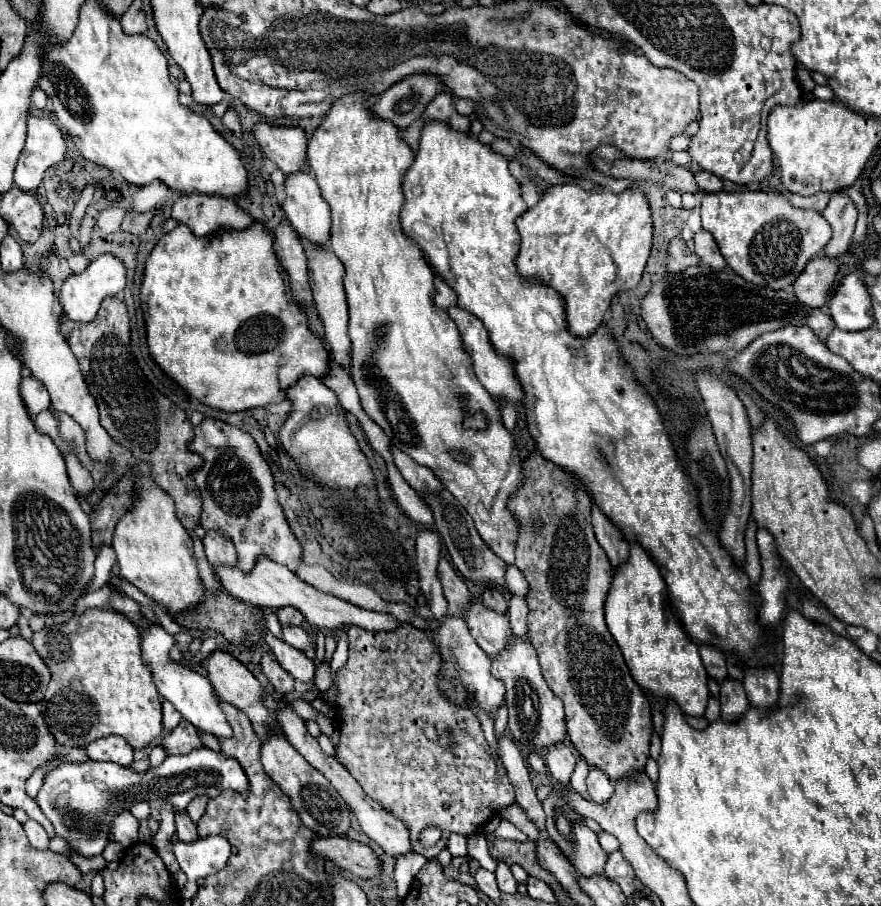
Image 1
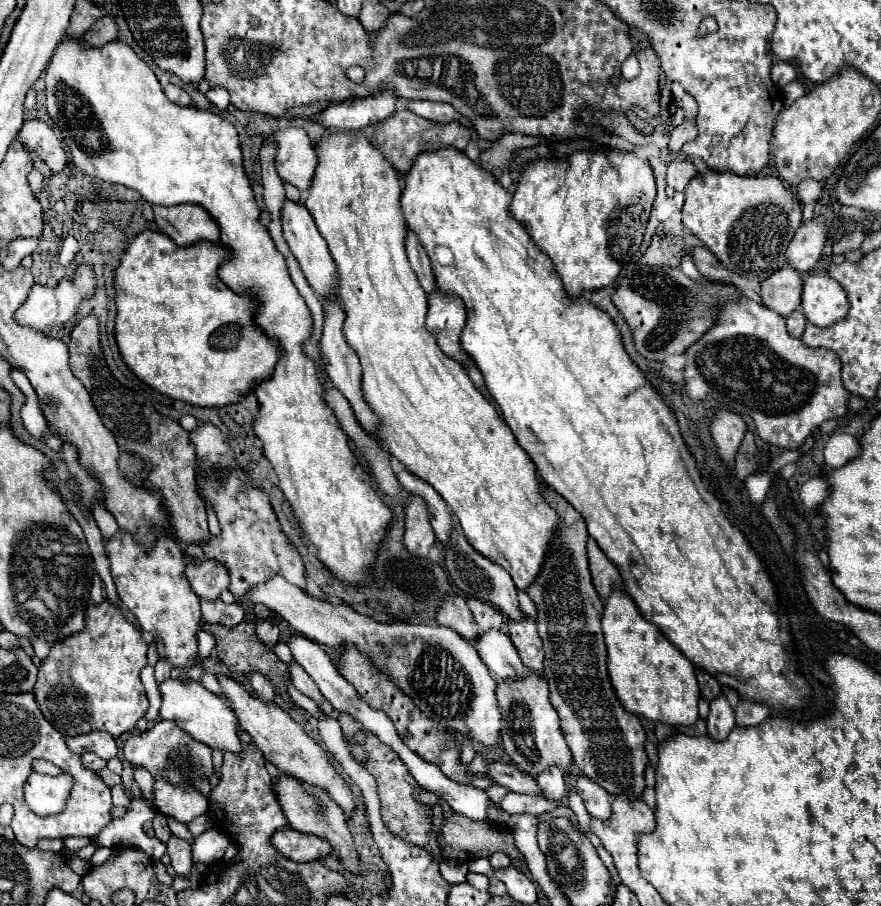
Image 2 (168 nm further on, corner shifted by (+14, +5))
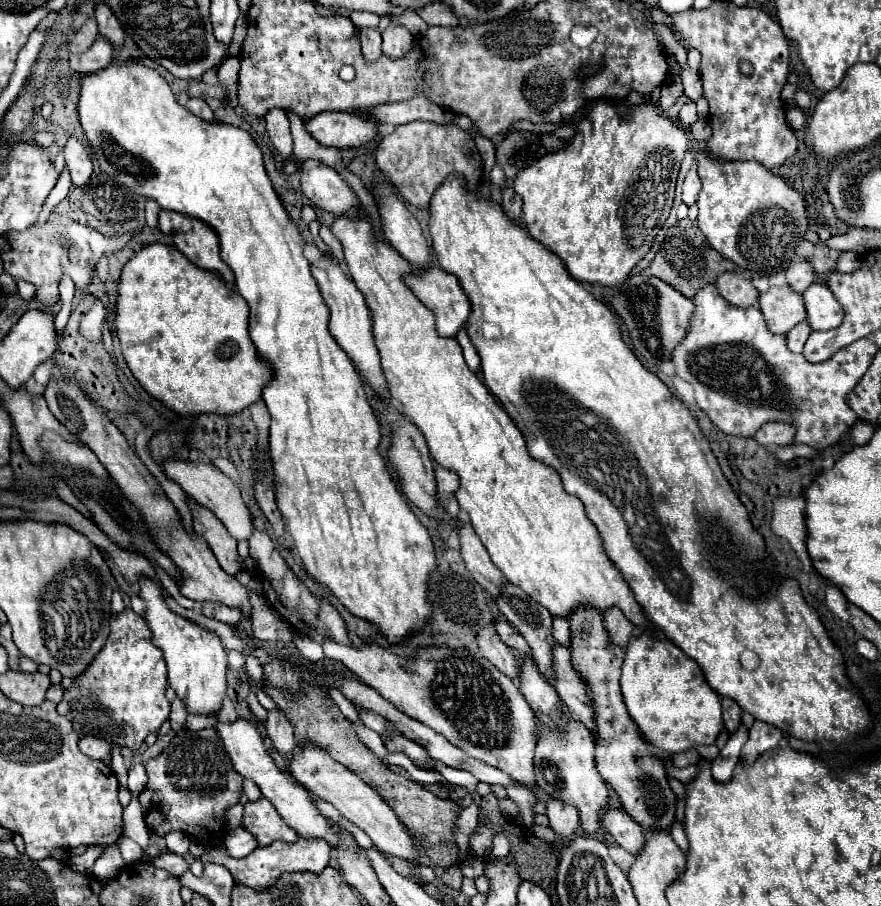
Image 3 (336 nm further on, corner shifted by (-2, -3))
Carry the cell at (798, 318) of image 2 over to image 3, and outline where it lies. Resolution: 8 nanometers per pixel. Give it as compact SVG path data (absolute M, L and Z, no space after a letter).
M800 322L798 326L794 326L788 334L786 334L786 344L792 352L802 352L804 348L804 342L808 340L808 334L812 330L808 330L808 324L806 322Z

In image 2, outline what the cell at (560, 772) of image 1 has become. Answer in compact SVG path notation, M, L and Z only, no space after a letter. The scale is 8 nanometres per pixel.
M548 766L544 772L536 776L540 788L544 790L544 796L548 800L562 800L566 794L566 784L564 784L564 774L558 766Z

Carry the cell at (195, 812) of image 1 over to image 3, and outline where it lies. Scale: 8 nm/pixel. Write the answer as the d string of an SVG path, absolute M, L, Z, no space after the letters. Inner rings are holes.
M214 726L198 732L190 732L190 730L178 732L168 744L168 748L164 748L164 752L158 754L156 758L150 758L144 764L144 768L148 776L146 792L150 792L152 803L141 803L141 795L139 800L146 825L161 837L165 837L173 830L190 836L196 836L198 832L204 832L204 830L208 830L208 834L221 833L225 826L226 810L238 802L242 792L244 778L234 770L232 760L228 758L224 744ZM208 754L220 754L220 756L208 756ZM174 772L204 772L204 776L208 776L208 794L198 790L174 788L174 782L170 778L174 776ZM145 808L148 808L148 815L145 815Z

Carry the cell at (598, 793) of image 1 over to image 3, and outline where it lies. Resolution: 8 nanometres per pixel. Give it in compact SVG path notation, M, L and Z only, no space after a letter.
M616 808L604 810L602 826L626 852L638 856L640 850L644 848L646 842L644 830L624 810L616 810Z

